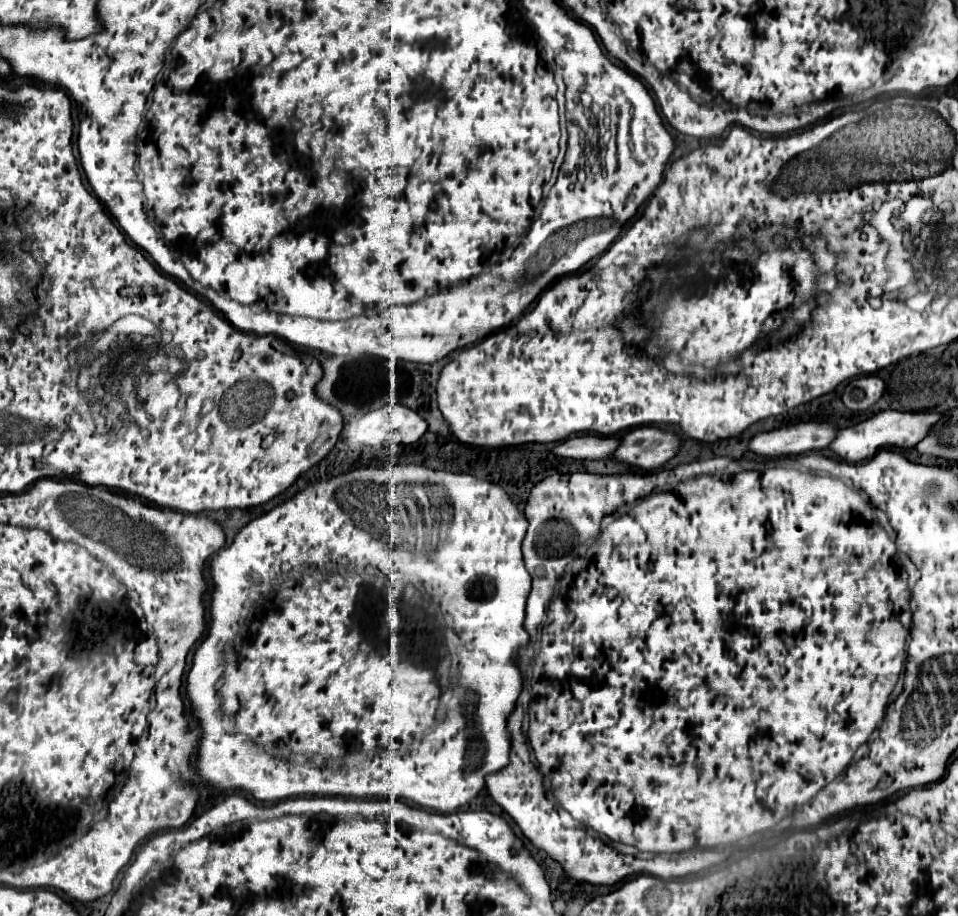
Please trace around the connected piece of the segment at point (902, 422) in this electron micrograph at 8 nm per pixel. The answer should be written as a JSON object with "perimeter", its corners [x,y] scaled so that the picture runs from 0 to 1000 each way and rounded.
{"perimeter":[[[921,449],[912,453],[910,457],[904,457],[891,466],[883,466],[875,471],[875,477],[868,481],[866,490],[879,499],[885,505],[898,505],[902,501],[908,501],[916,490],[925,486],[935,486],[935,488],[956,488],[962,477],[971,473],[971,468],[981,460],[983,451],[942,451],[942,449]]]}

